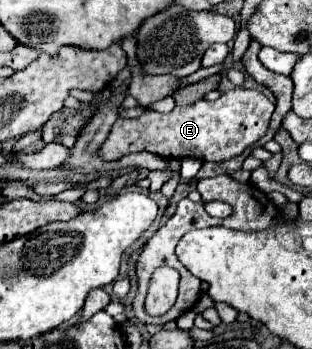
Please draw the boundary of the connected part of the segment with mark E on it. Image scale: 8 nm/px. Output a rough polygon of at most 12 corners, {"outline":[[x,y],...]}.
{"outline":[[233,88],[215,102],[119,118],[109,162],[145,150],[225,162],[265,136],[275,106]]}

